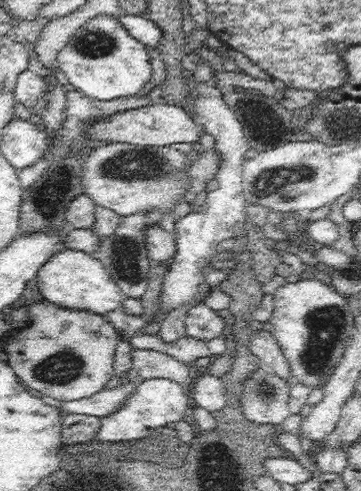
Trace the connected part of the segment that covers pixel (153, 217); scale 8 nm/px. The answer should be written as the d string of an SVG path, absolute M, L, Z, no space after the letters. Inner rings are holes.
M158 210L135 212L129 216L121 216L115 232L102 240L95 256L106 266L107 272L114 278L125 298L141 299L148 284L149 258L143 230L147 226L159 224L162 213Z

